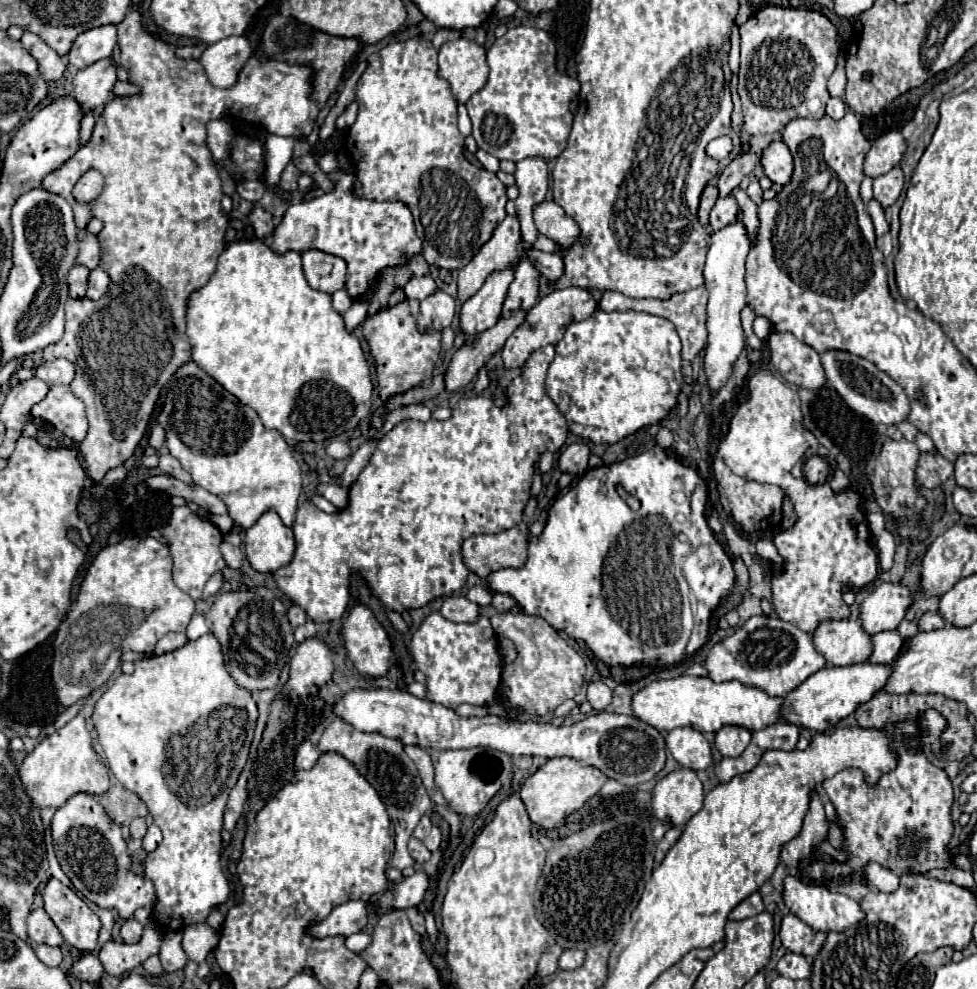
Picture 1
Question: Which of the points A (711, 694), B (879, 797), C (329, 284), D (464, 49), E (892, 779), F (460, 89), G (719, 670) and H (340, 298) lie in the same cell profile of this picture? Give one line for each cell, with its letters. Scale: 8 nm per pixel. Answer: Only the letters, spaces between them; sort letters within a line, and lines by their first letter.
A
B E
C
D F
G
H

